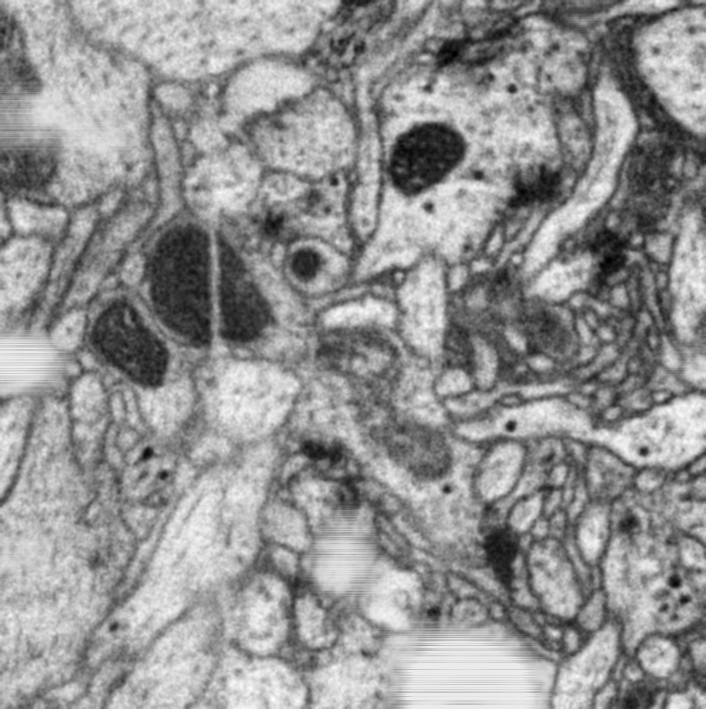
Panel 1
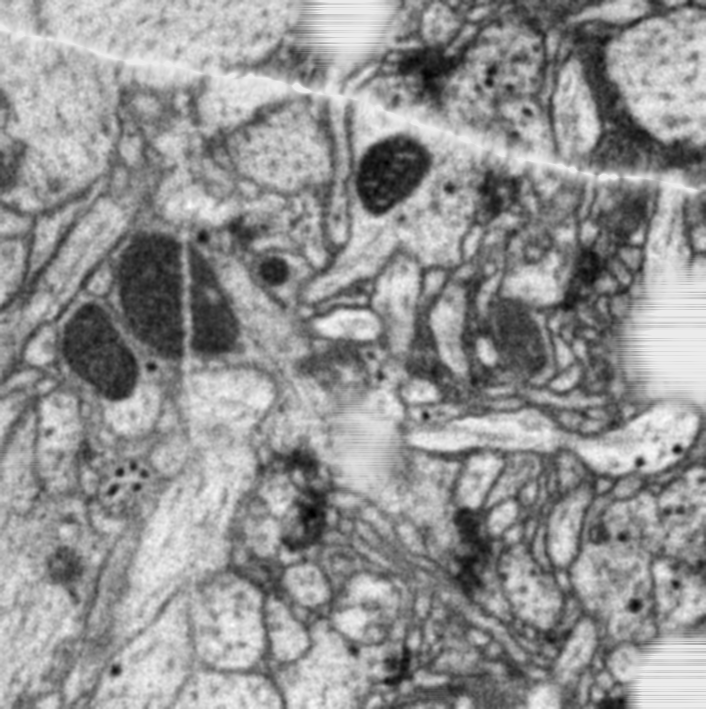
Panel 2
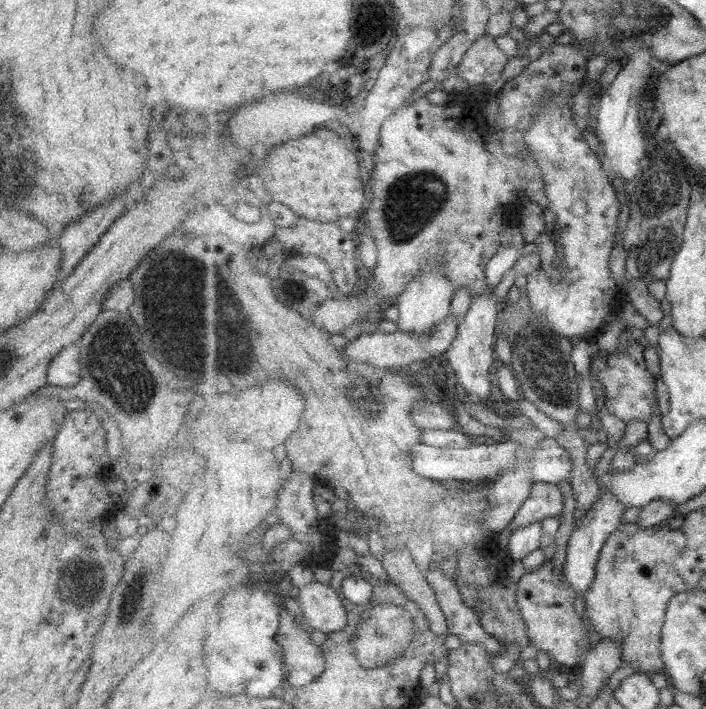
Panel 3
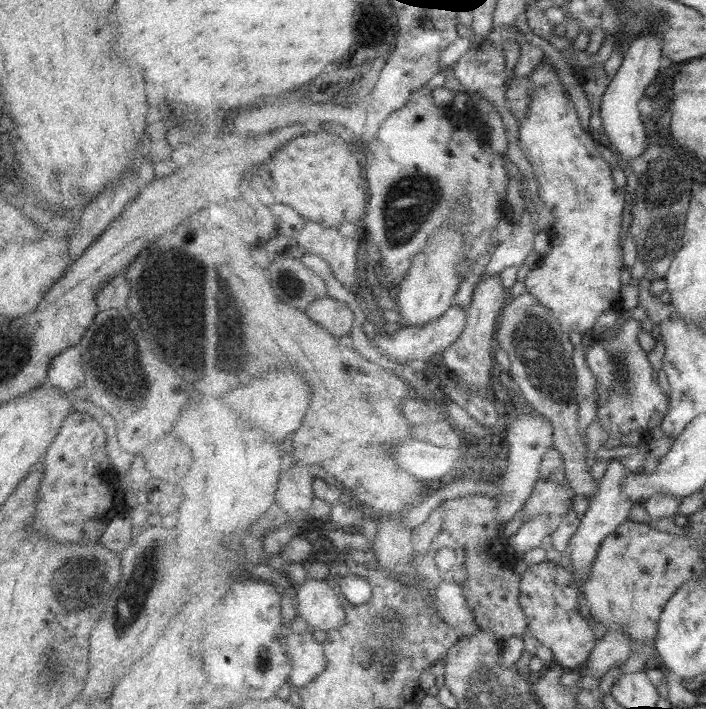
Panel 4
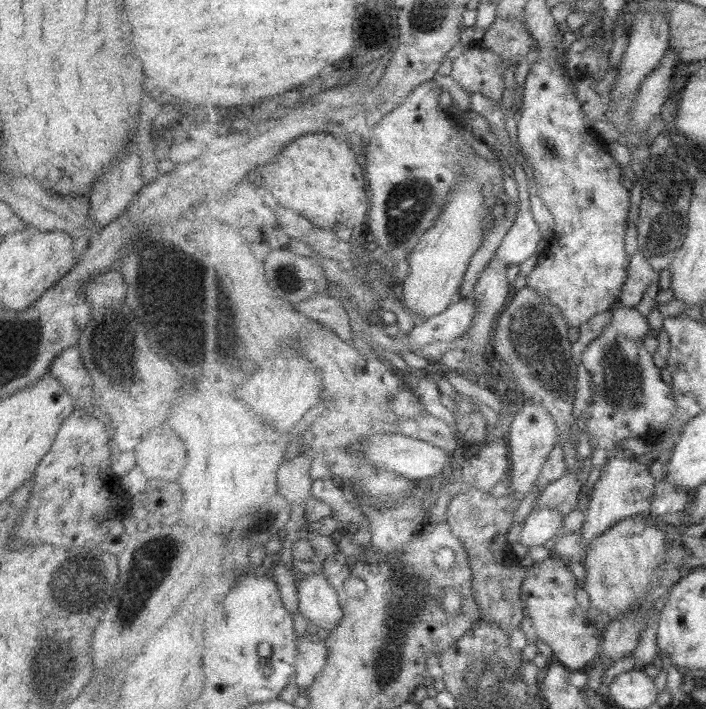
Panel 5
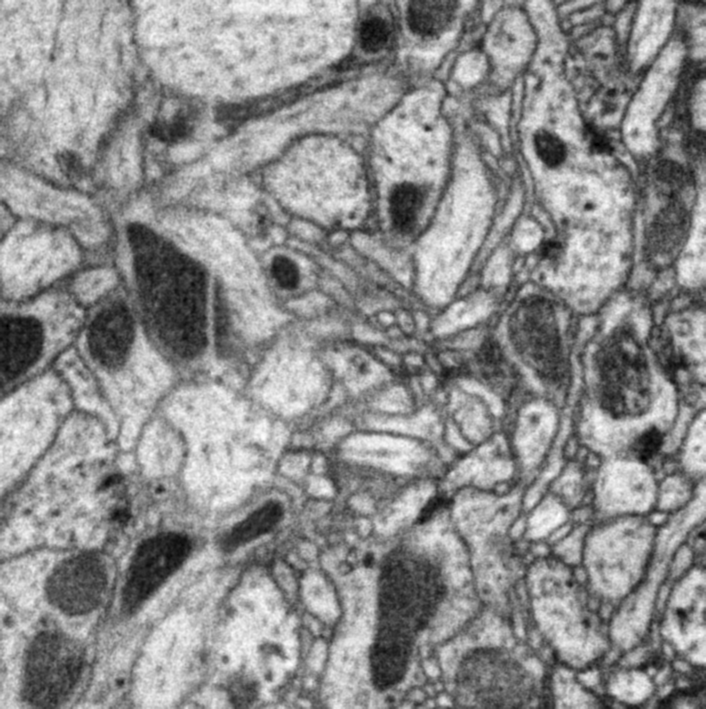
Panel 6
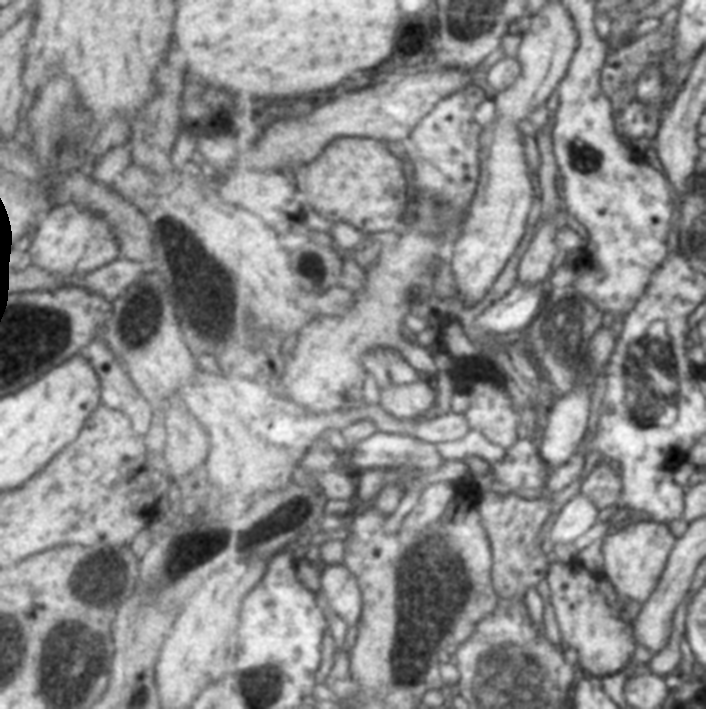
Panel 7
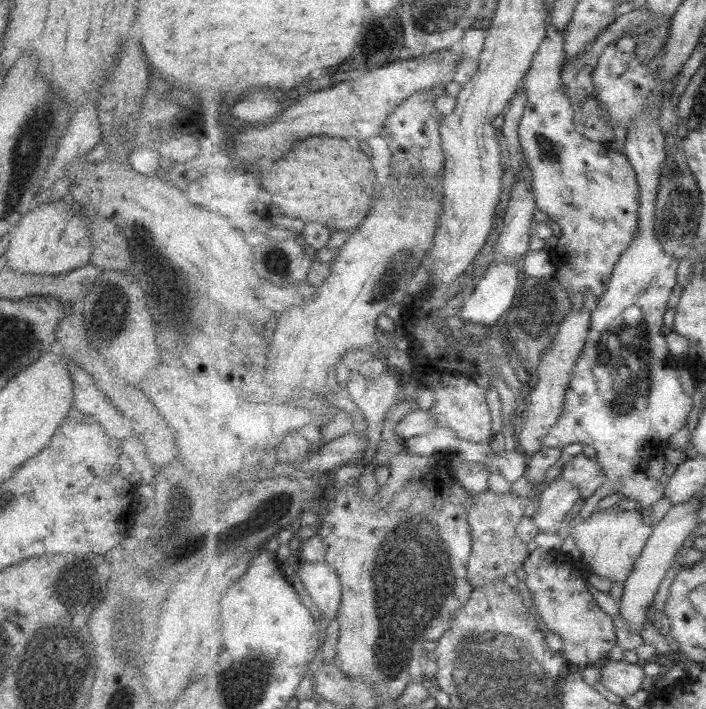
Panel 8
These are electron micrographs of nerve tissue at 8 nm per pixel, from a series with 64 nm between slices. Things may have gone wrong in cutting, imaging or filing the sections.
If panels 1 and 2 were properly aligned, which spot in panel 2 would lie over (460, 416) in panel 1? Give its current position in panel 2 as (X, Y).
(432, 429)

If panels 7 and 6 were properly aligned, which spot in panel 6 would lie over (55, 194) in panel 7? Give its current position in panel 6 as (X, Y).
(22, 201)

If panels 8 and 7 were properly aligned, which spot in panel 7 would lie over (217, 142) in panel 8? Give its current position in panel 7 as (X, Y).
(251, 140)

